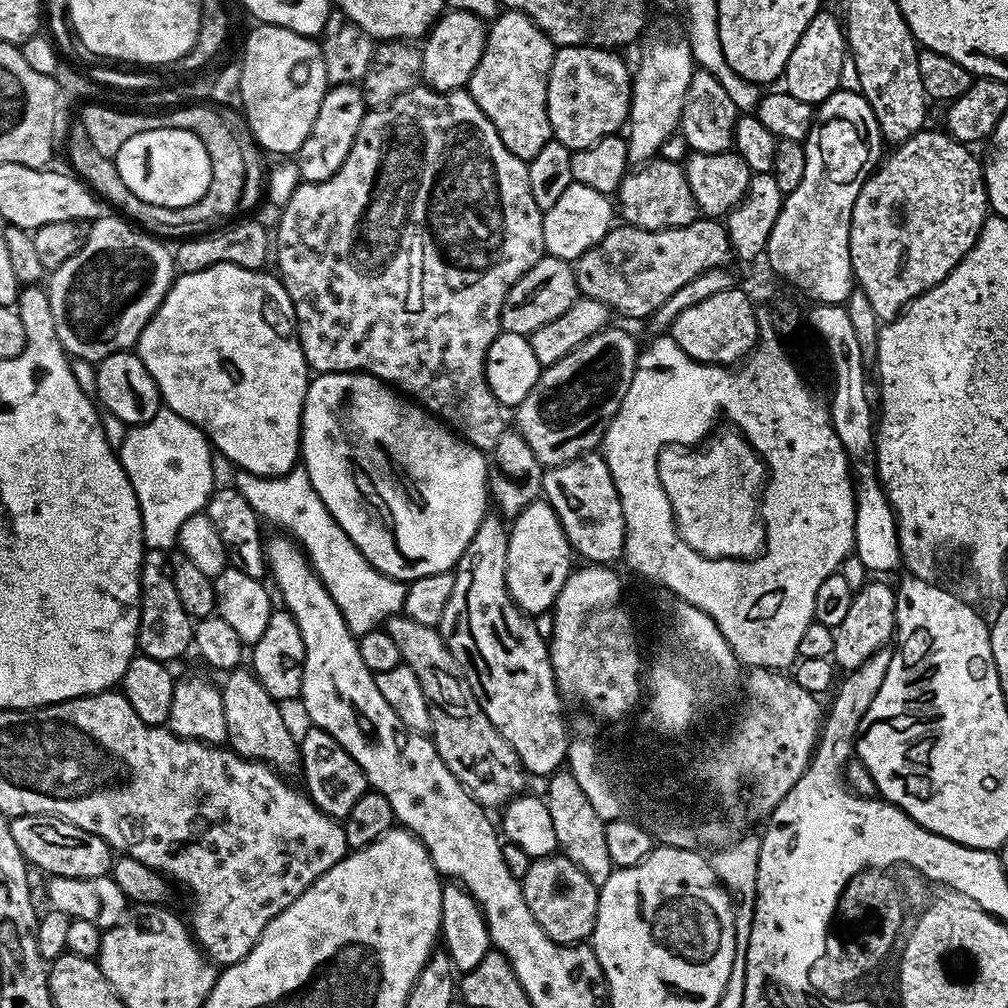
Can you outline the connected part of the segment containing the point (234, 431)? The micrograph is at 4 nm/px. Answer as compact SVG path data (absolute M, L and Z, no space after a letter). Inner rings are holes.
M215 264L206 270L177 275L166 298L146 322L134 351L150 370L161 401L200 428L219 455L221 452L230 463L237 464L237 469L256 476L281 476L297 467L302 456L300 419L304 416L310 369L296 334L290 294L275 275L266 273Z

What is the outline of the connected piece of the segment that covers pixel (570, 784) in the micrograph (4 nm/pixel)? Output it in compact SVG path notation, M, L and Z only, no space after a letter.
M557 771L547 784L546 803L551 821L554 822L559 851L570 862L574 862L574 866L582 869L586 878L590 878L590 882L594 882L597 886L607 885L614 869L606 847L606 830L604 829L606 821L598 814L598 810L594 810L594 806L590 806L590 798L582 794L582 786L578 786L571 772Z

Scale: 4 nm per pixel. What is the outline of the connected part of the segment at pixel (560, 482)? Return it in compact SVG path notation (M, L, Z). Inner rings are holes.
M593 450L557 468L548 468L543 476L543 495L556 512L577 557L585 556L585 561L607 565L623 557L626 522L622 518L622 502L599 451Z

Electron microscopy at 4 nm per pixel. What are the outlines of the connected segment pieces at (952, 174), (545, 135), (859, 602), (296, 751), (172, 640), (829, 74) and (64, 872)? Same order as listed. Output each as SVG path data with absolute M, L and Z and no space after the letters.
M921 130L916 132L906 142L895 145L891 149L892 153L889 156L887 153L879 161L875 171L864 181L862 190L858 194L858 198L852 207L852 217L850 218L850 258L852 259L852 274L855 283L866 294L866 299L870 301L870 306L874 309L874 314L881 322L896 319L907 308L911 300L917 300L922 293L928 292L935 284L945 280L964 261L964 256L974 246L974 242L978 238L978 234L982 230L985 220L990 215L988 191L984 185L984 170L978 156L976 160L975 154L972 153L973 149L969 145L961 144L959 140L953 140L947 131L928 131Z
M501 11L487 29L482 58L466 85L474 102L498 130L506 150L525 162L533 160L538 150L553 139L548 117L548 75L556 53L552 39L530 17Z
M869 579L860 590L854 592L850 602L850 611L846 613L846 618L842 622L838 622L838 626L833 631L834 650L831 659L837 669L843 670L845 673L855 672L862 666L862 662L866 662L866 658L873 656L880 648L887 647L893 639L896 630L896 588L888 585L884 580L887 579Z
M237 666L223 677L224 684L219 685L222 694L222 706L226 710L226 741L231 751L238 753L245 760L258 760L268 767L276 769L277 773L289 774L300 768L300 746L297 737L292 737L288 724L284 721L284 712L281 705L258 682L258 678L247 667Z
M149 548L140 564L140 634L138 648L155 660L173 662L194 644L194 620L186 614L174 590L172 565L167 551Z
M827 10L817 12L814 18L810 18L802 38L798 38L786 62L782 77L783 87L794 98L798 98L798 102L806 102L813 106L823 105L824 100L840 88L842 62L849 52L846 29L841 17Z
M14 816L8 829L25 861L33 869L41 868L48 876L98 878L111 873L113 849L102 838L98 838L98 834L90 834L90 830L74 826L63 816Z

